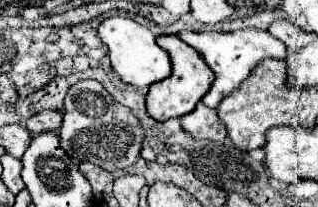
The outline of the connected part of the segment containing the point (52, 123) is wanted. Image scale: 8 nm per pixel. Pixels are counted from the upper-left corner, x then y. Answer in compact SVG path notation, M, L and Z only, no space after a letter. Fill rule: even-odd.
M42 110L34 116L30 116L26 122L26 128L32 134L46 132L46 130L58 130L60 126L62 126L62 112L56 112L56 110Z

